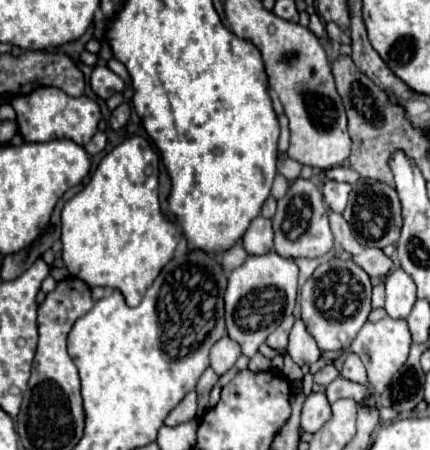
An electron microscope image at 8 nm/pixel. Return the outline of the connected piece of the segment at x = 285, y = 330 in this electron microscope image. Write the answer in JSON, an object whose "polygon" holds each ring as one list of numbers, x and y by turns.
{"polygon":[[291,316,289,320,283,320,281,326,277,326,277,330,273,330,273,334,269,334,267,344,269,344,271,348,275,348,275,350,277,350,277,348,285,348,291,326,293,326,293,316]]}

